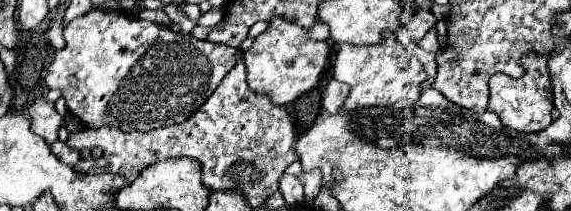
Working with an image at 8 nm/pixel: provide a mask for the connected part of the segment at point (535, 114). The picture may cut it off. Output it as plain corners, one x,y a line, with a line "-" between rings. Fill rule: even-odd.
527,52
523,54
523,76
511,78
505,74
495,74
489,80
489,110
495,112
503,126
517,130
517,132
539,132
551,124
551,110
553,110
553,86
547,70
547,56

